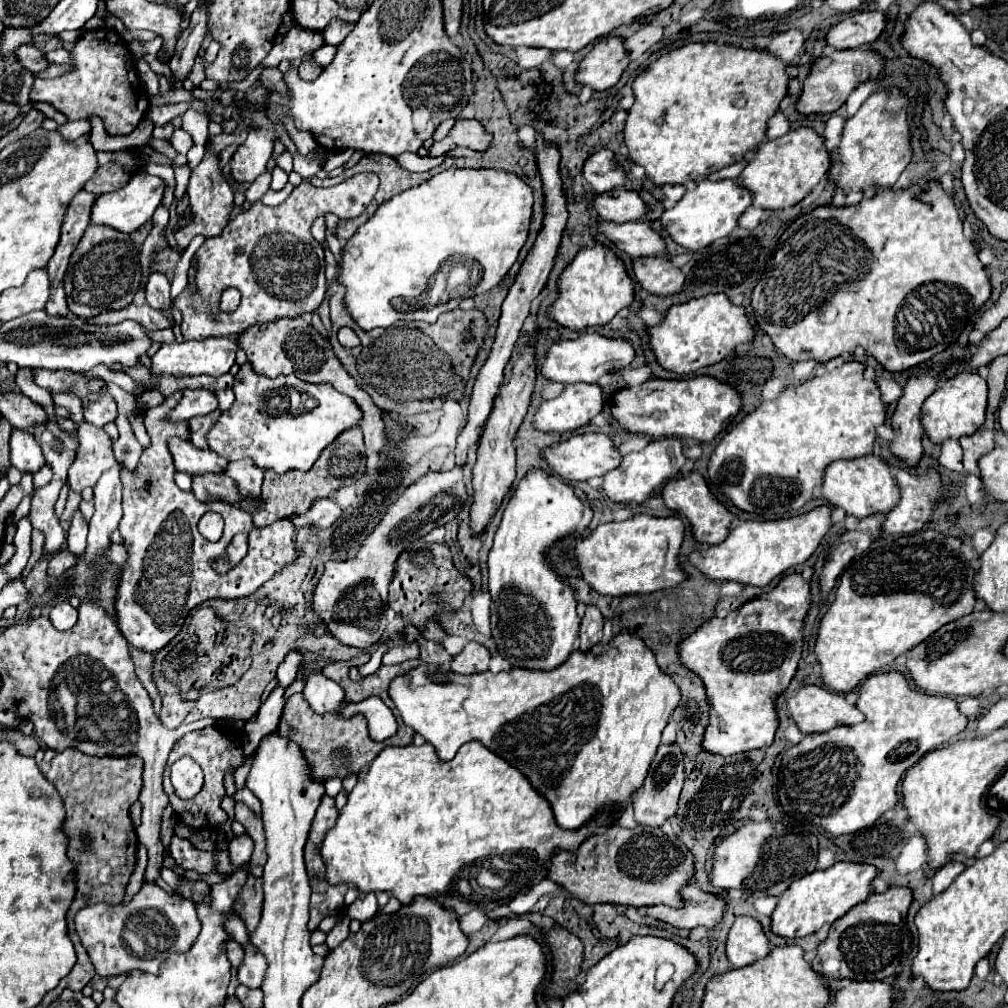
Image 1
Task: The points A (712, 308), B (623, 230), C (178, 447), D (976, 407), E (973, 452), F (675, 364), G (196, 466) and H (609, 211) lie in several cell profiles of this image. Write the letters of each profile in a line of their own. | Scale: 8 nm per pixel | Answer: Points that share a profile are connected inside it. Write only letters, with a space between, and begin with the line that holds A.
A F
B
C G
D
E
H

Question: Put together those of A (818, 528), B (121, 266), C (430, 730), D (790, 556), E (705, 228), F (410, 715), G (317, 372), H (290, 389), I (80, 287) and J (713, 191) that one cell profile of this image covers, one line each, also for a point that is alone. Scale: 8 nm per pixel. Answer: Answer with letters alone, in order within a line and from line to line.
A D
B I
C F
E J
G
H

